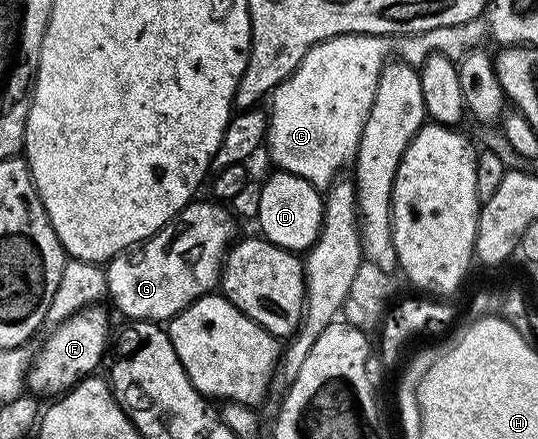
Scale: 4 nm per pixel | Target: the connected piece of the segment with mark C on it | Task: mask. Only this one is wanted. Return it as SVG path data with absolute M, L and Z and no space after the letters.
M479 18L458 26L442 27L424 34L400 36L395 39L370 35L342 35L316 44L288 79L271 90L272 111L267 114L266 150L268 149L273 163L276 164L273 166L277 170L306 179L306 183L316 189L327 190L328 186L341 176L340 169L346 168L347 165L349 168L356 160L358 143L362 139L362 127L374 103L380 68L392 54L408 65L417 67L434 53L442 53L458 61L465 53L477 48L487 35L487 24L483 18Z

